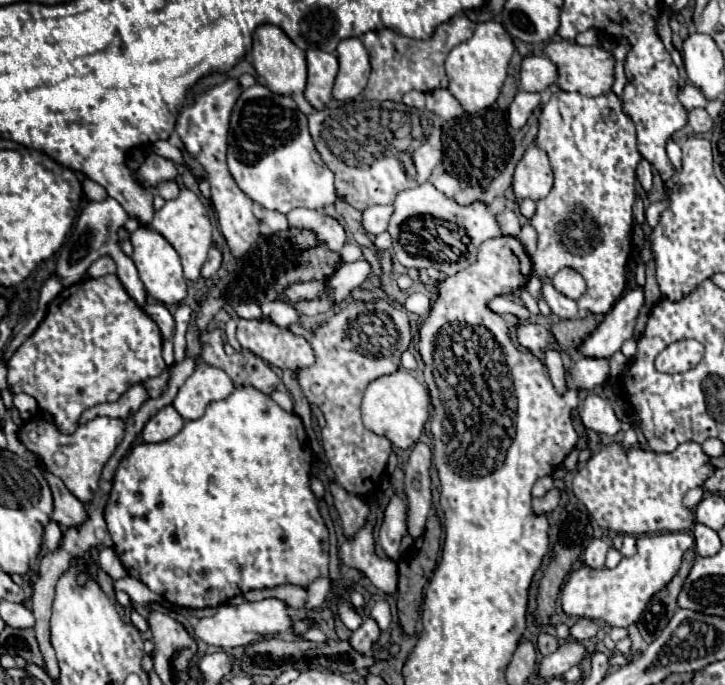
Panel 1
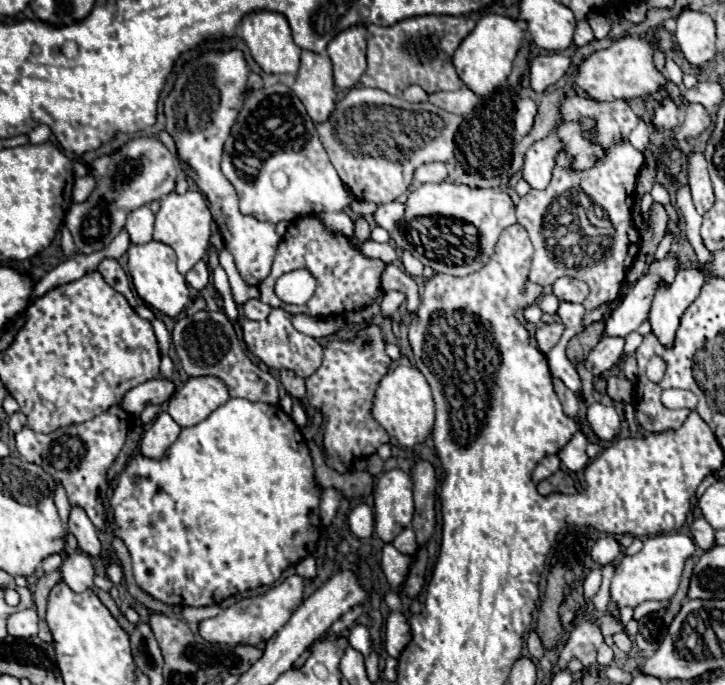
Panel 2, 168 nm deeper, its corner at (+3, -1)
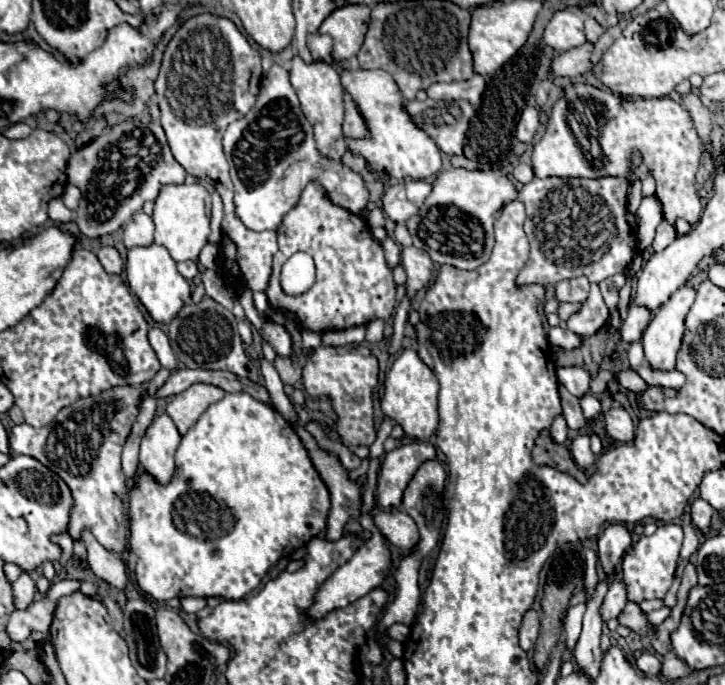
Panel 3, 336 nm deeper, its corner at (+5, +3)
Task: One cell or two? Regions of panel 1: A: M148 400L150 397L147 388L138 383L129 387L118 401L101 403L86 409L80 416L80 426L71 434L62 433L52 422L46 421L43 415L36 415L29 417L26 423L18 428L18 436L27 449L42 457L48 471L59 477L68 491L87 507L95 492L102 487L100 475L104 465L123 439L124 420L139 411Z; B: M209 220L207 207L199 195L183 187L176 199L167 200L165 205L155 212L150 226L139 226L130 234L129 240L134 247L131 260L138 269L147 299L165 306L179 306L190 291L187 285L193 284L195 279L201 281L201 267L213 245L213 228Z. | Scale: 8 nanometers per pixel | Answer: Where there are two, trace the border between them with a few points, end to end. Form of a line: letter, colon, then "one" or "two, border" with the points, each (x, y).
A: two, border (123, 420), (113, 416), (97, 415), (80, 424)
B: two, border (150, 225), (174, 249), (180, 260), (183, 277), (189, 283)

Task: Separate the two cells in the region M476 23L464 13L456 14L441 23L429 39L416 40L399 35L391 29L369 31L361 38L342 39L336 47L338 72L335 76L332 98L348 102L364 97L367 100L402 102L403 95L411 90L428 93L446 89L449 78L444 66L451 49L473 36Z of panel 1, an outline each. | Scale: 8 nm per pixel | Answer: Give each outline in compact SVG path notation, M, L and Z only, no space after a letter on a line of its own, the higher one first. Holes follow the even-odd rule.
M462 13L441 23L435 28L433 35L425 40L410 39L391 29L364 33L360 39L369 52L371 74L362 97L367 100L402 102L403 95L411 90L428 93L448 88L449 78L444 66L446 57L455 45L473 36L475 27L476 23Z
M359 37L342 39L335 52L338 72L335 76L332 98L348 102L362 97L371 74L369 52Z

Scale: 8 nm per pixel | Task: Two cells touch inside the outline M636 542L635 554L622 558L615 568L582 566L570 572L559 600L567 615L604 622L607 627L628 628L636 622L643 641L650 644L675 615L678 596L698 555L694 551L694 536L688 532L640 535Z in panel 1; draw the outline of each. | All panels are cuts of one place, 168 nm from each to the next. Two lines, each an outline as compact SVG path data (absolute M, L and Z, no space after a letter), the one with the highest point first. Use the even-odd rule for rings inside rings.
M658 532L640 535L637 549L631 557L624 557L615 568L592 569L582 566L568 574L562 590L560 605L563 612L577 618L604 622L607 627L630 627L637 622L650 599L667 587L680 569L684 553L694 548L694 536L688 532Z
M694 548L684 553L680 569L676 571L671 583L650 599L648 608L644 609L643 614L637 620L639 632L646 644L650 644L657 637L660 637L660 632L664 630L675 615L678 609L678 596L689 576L689 572L691 572L696 557L698 555L696 555Z

